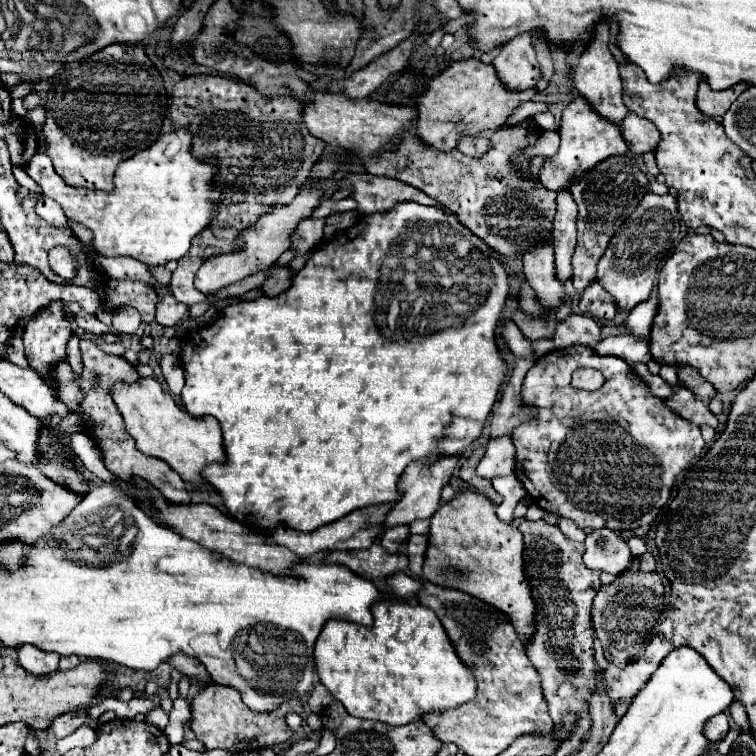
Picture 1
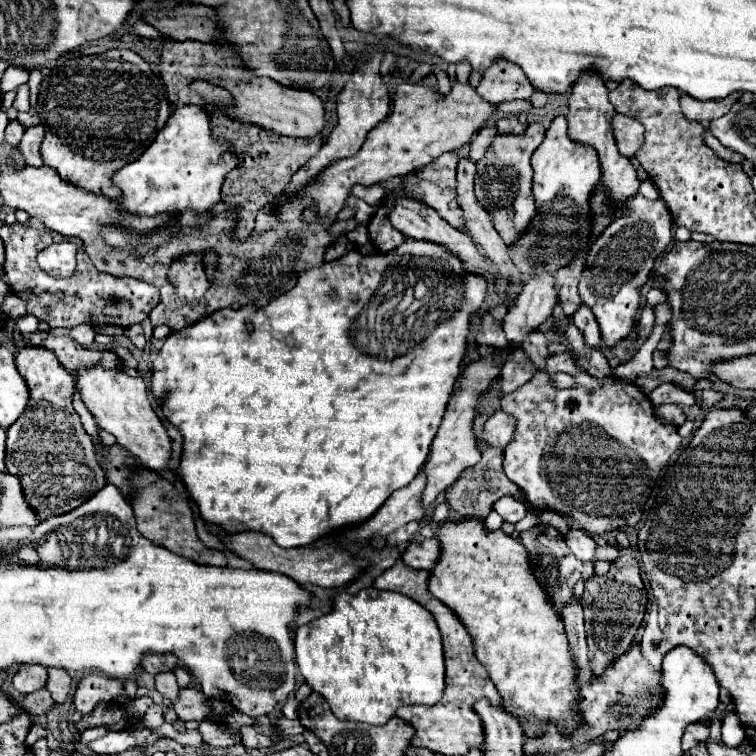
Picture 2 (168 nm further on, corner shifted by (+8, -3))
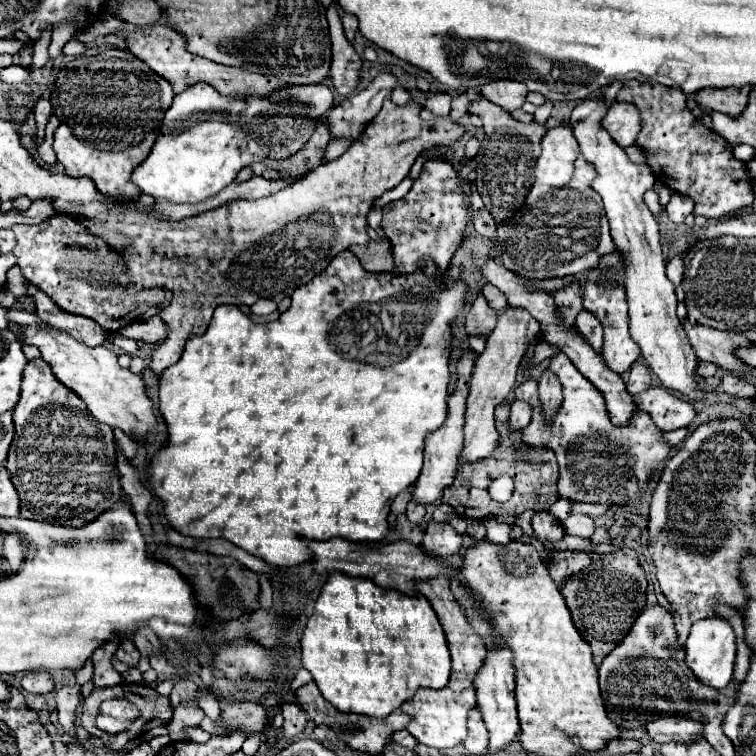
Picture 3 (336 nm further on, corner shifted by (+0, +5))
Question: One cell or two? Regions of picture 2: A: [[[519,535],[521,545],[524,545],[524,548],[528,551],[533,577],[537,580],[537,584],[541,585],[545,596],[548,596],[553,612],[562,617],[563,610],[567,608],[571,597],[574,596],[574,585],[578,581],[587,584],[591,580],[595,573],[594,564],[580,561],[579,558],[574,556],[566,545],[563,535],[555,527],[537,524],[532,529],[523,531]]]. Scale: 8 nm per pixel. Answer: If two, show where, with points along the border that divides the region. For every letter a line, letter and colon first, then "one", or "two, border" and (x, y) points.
A: one

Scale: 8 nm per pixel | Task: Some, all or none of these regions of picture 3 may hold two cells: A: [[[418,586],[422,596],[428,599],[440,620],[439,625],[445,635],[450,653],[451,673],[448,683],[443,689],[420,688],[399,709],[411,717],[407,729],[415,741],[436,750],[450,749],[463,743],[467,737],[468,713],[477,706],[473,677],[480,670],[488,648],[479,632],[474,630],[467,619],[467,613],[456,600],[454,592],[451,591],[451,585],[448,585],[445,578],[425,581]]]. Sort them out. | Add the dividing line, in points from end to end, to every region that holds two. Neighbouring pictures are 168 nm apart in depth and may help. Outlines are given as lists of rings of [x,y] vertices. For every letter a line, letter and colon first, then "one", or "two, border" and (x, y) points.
A: one

